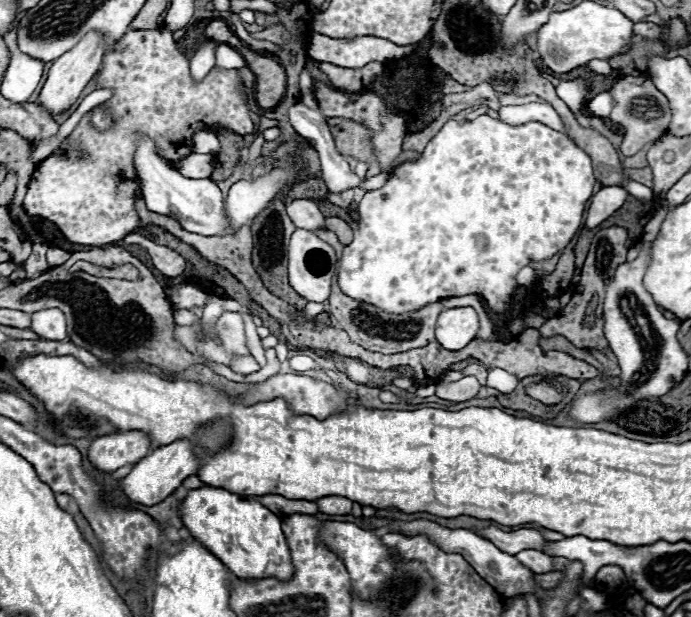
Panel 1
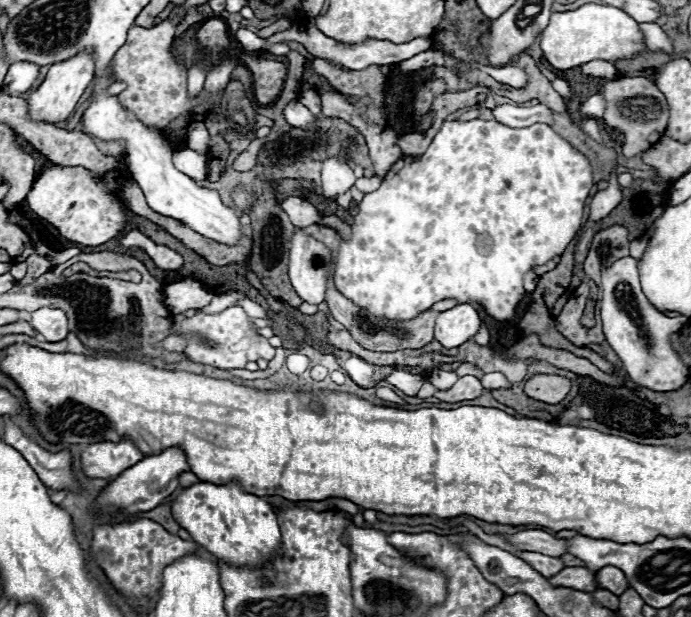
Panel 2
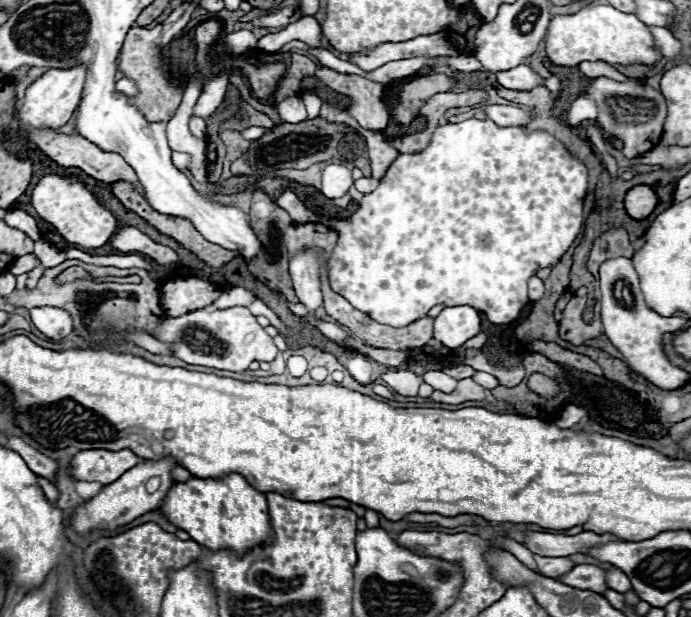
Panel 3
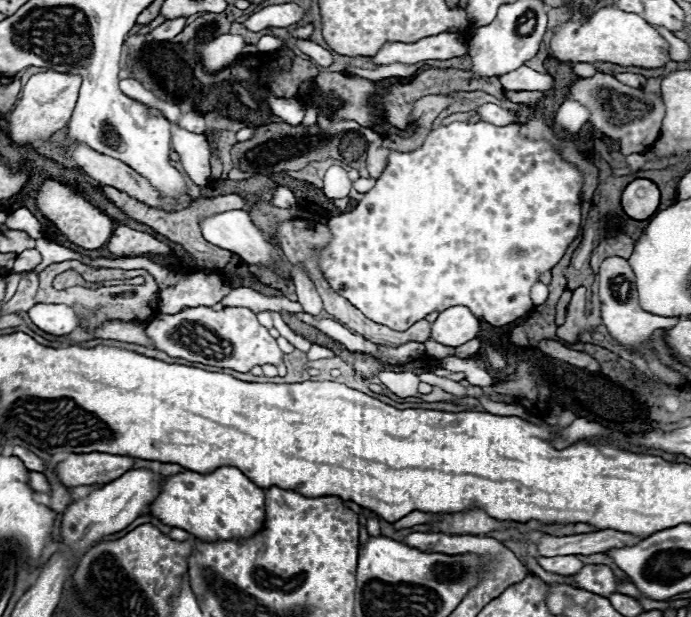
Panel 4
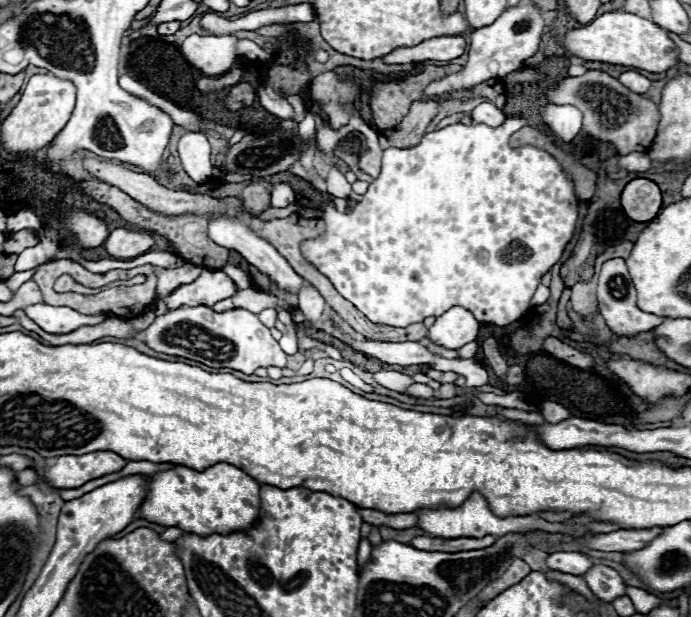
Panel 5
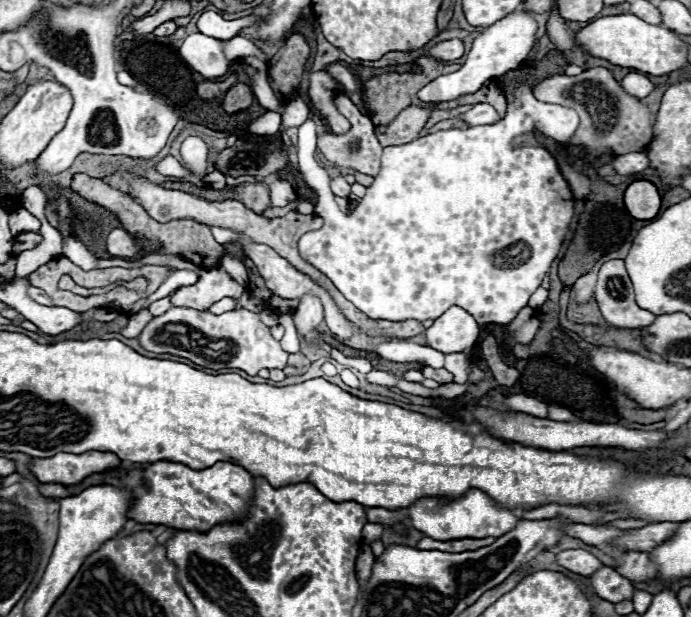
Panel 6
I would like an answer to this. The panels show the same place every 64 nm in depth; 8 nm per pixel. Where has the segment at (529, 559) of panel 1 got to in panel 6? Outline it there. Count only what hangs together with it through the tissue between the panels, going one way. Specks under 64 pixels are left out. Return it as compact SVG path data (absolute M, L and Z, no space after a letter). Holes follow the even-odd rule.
M564 550L564 552L558 552L556 554L556 564L574 572L574 574L582 574L582 576L590 576L594 574L602 562L592 556L590 552L586 550Z

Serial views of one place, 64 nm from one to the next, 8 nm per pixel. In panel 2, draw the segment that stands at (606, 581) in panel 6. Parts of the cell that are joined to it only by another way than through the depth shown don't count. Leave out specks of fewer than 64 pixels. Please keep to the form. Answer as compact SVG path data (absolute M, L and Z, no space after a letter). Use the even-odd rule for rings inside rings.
M574 566L574 568L564 568L558 574L550 576L548 582L552 586L566 586L566 588L574 588L574 590L586 590L586 592L594 592L598 590L598 582L596 582L596 574L592 574L588 568L584 566Z

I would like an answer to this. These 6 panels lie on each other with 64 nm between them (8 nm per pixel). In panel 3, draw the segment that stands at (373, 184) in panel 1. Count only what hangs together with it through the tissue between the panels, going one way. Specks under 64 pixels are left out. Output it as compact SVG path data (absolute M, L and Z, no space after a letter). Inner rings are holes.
M358 178L358 180L354 180L354 186L362 194L368 194L368 192L374 192L378 188L378 180L376 178Z

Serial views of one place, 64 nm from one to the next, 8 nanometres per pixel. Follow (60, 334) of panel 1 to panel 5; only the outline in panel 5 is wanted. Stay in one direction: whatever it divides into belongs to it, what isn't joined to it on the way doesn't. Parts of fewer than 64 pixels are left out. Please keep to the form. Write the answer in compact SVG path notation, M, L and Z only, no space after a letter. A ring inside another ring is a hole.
M34 304L28 306L26 316L34 320L44 332L48 334L68 334L74 332L80 326L88 324L100 324L108 320L108 316L84 316L68 306L50 306L50 304Z

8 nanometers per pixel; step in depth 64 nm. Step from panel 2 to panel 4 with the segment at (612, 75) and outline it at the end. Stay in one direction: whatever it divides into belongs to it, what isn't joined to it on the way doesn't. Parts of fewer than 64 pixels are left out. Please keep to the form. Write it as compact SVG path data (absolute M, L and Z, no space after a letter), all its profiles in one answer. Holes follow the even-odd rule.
M578 62L578 64L574 64L574 74L578 74L580 78L590 78L596 72L600 72L600 70L594 64L590 64L590 62ZM614 74L614 78L632 88L644 88L644 84L646 84L646 78L640 74Z

